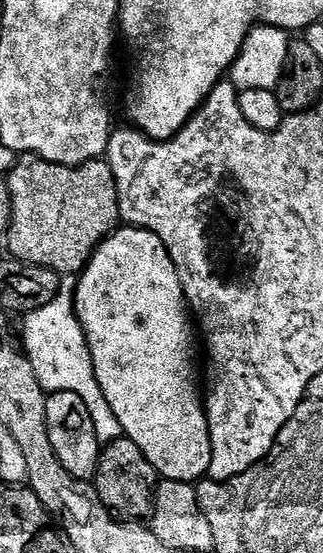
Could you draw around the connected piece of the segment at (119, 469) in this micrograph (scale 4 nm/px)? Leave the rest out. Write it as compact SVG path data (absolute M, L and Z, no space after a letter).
M125 436L106 443L100 449L93 485L101 504L121 522L143 524L155 511L155 487L161 479L159 473L145 460L145 452Z

